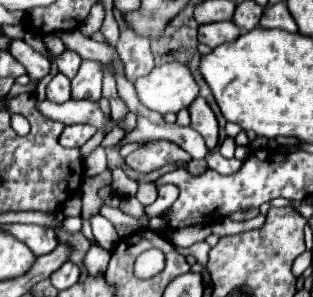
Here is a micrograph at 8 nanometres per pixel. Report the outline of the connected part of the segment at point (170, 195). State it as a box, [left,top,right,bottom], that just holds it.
[145,184,179,218]

